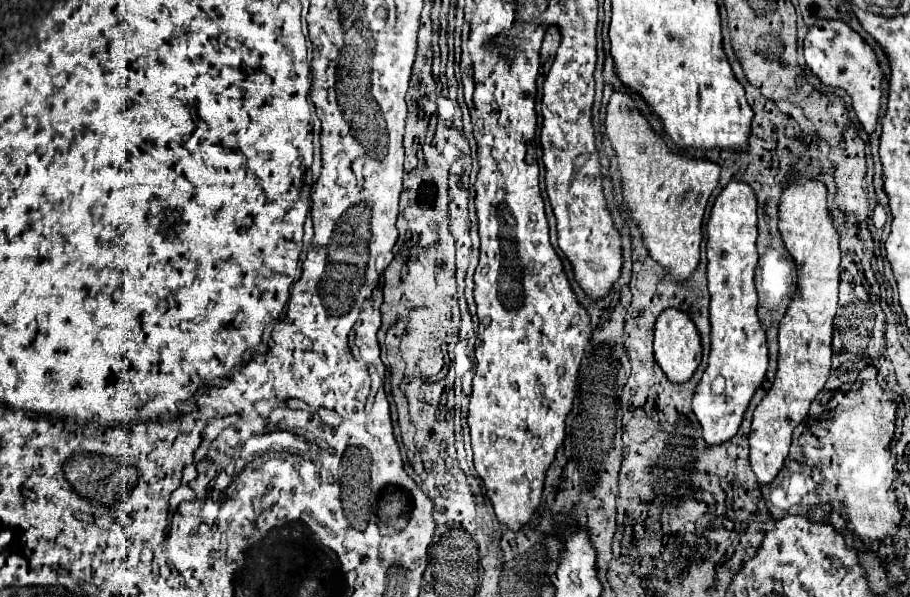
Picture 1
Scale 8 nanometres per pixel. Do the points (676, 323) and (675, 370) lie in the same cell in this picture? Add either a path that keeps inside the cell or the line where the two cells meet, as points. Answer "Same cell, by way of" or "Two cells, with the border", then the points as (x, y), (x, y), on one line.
Same cell, by way of (674, 347)

